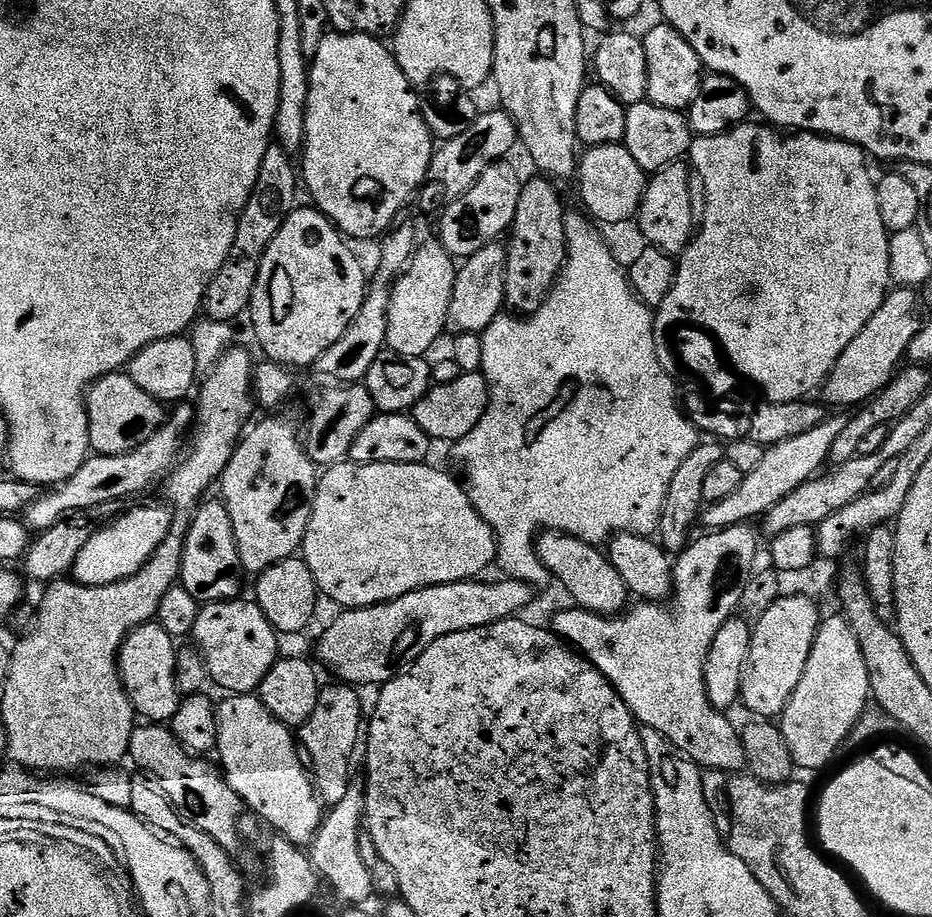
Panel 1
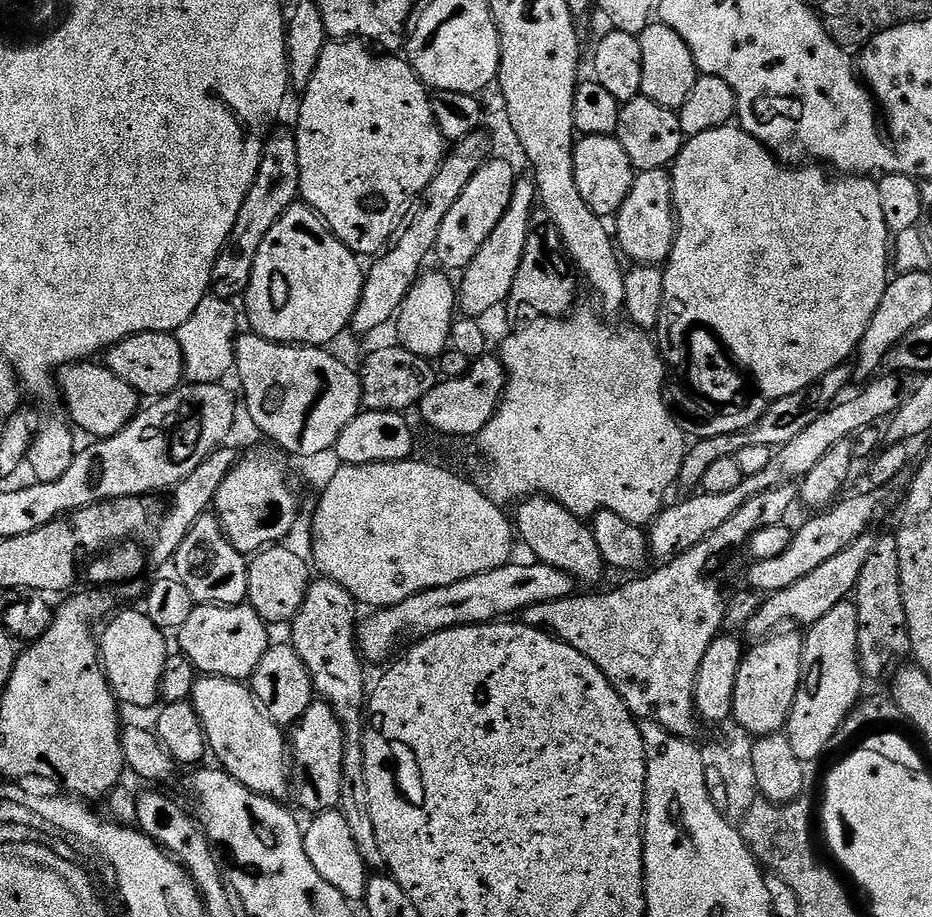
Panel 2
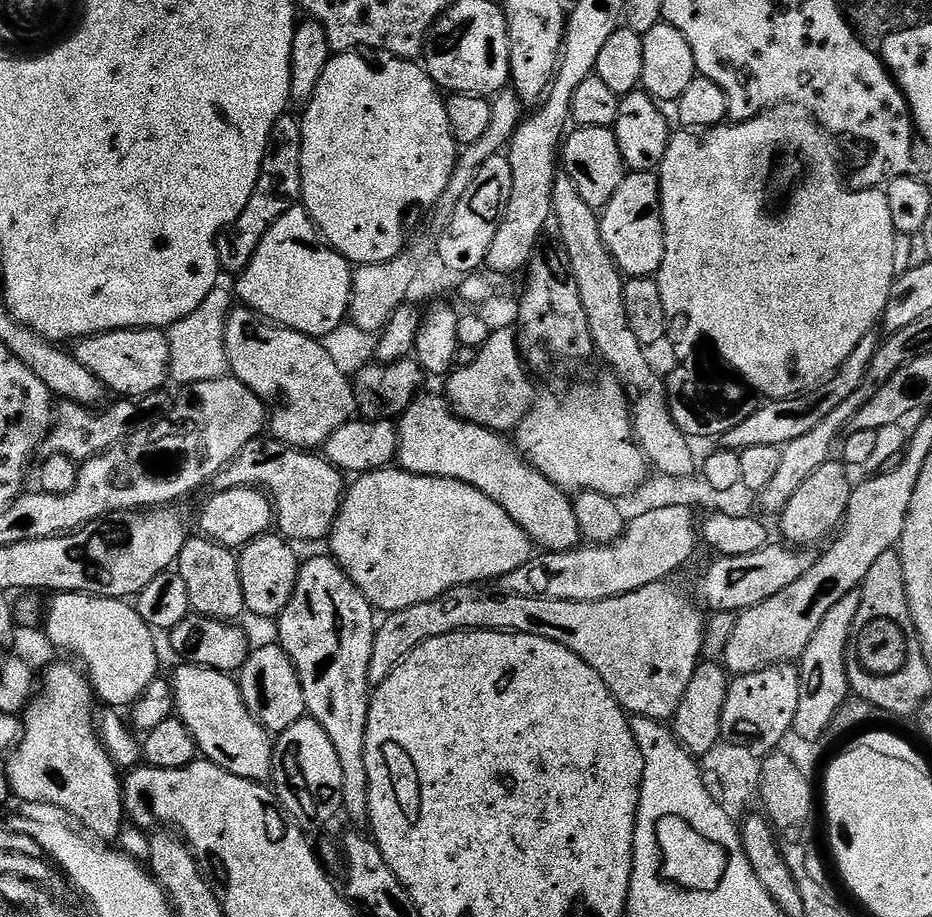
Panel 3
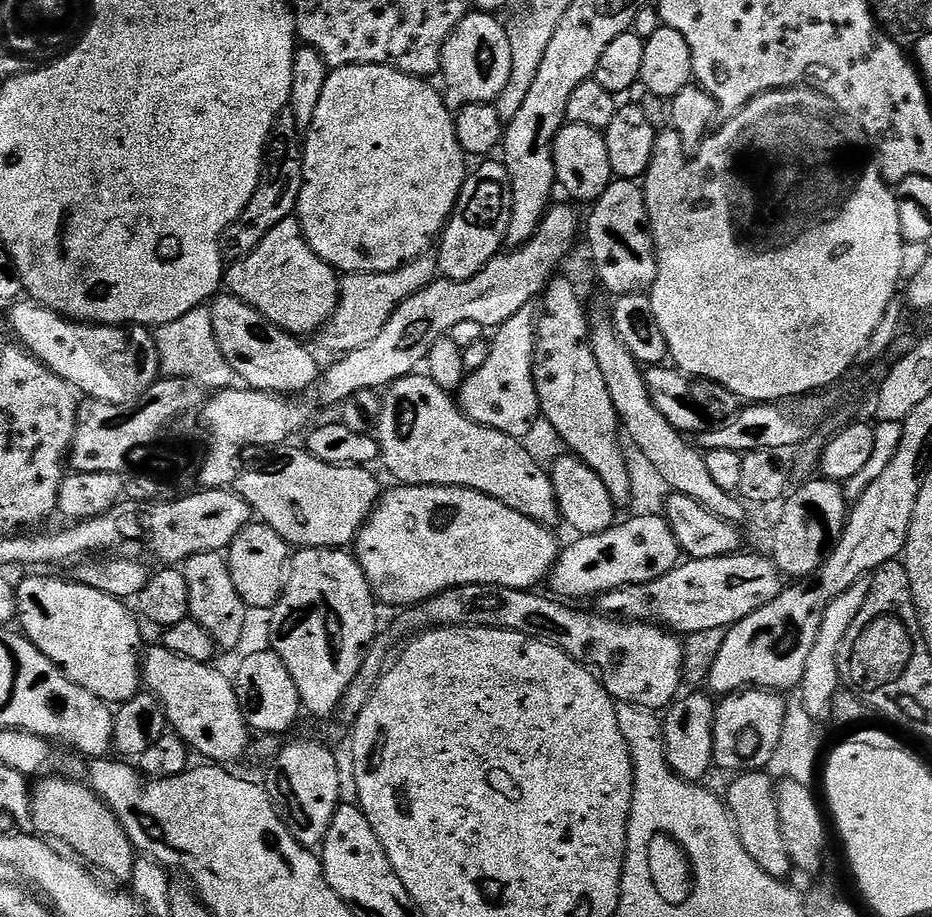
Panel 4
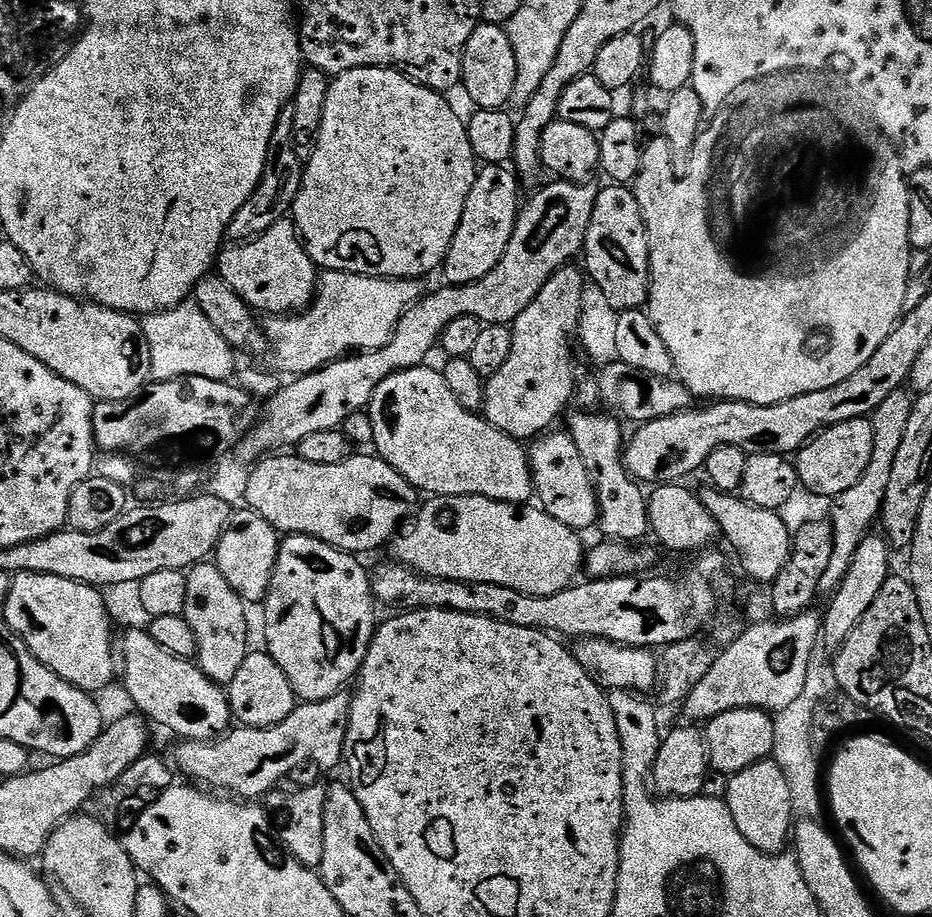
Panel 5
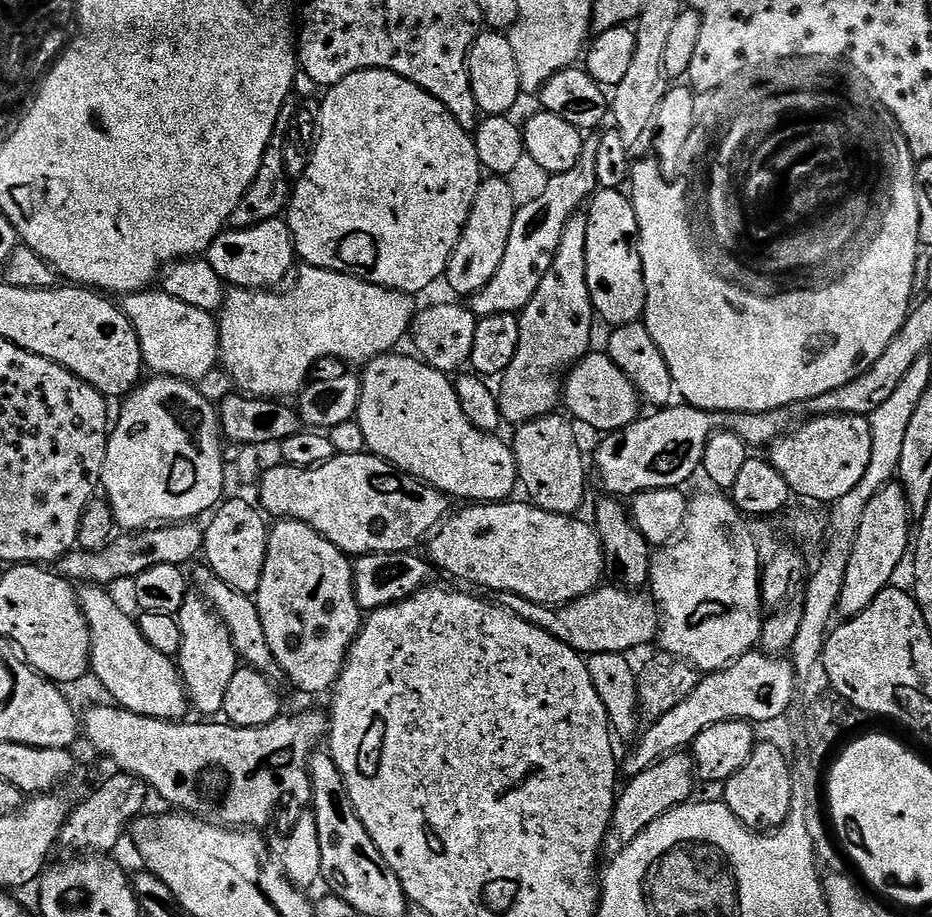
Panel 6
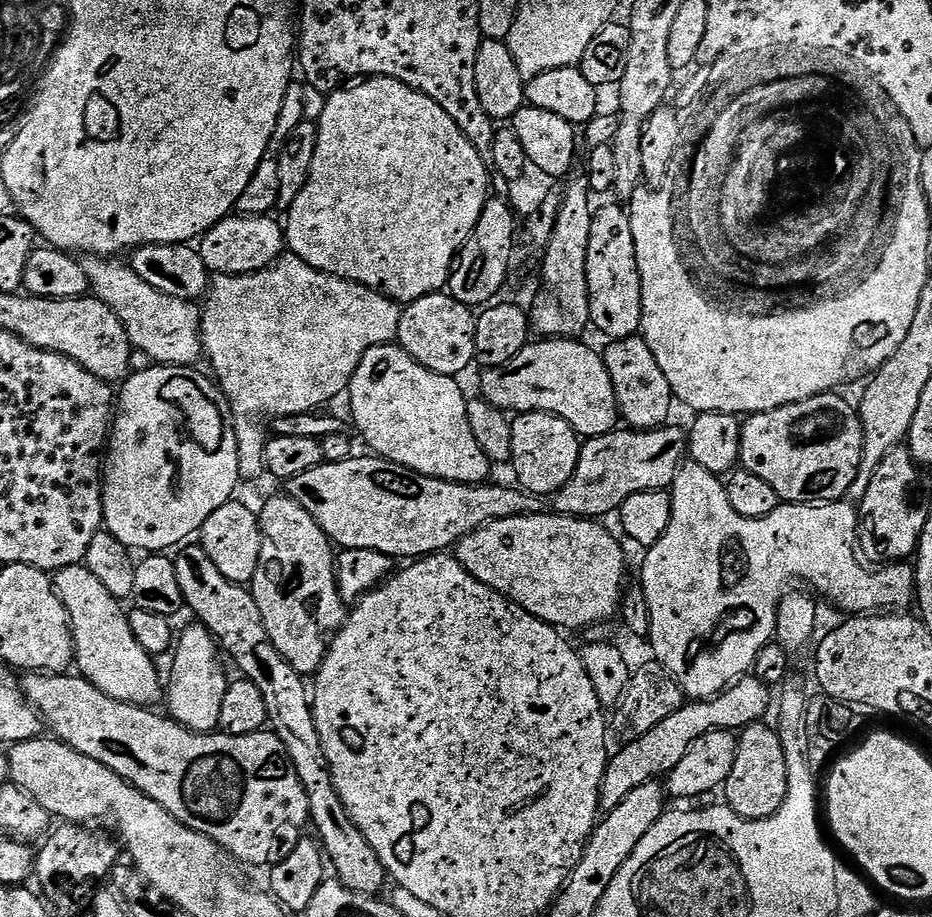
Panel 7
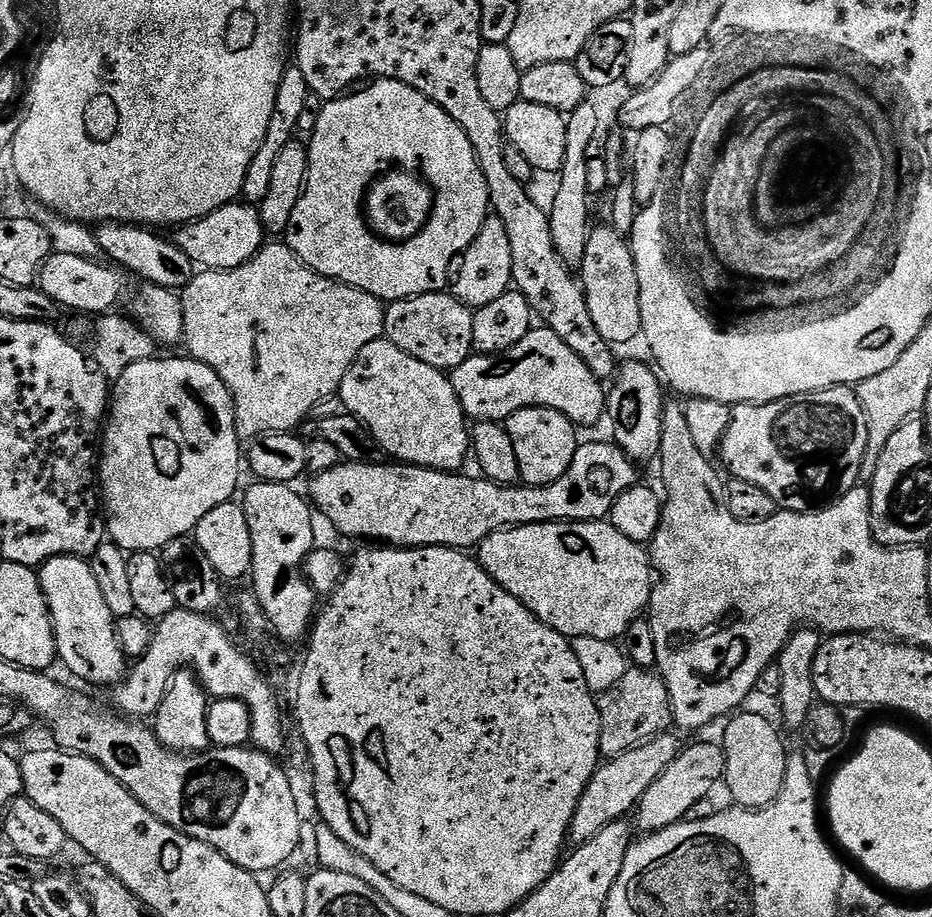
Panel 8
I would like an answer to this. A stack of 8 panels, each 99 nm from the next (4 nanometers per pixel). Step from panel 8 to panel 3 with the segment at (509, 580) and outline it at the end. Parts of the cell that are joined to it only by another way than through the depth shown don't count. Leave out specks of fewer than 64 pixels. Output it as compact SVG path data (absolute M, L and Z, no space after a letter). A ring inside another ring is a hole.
M399 466L379 468L376 472L365 472L357 475L353 480L356 481L353 484L351 481L348 491L345 491L341 512L336 516L335 526L332 528L330 555L344 569L344 573L354 582L354 586L358 586L358 590L362 590L362 594L371 602L377 613L391 614L398 610L406 610L410 606L418 606L422 602L430 602L450 590L460 588L463 584L480 586L488 582L484 580L499 581L501 576L518 570L520 566L533 559L534 545L532 539L522 530L522 526L518 526L518 522L514 522L514 518L510 518L510 514L506 514L506 510L502 510L502 506L498 506L498 502L486 498L486 494L482 494L482 490L478 490L474 486L450 478L419 476L413 472L405 472Z

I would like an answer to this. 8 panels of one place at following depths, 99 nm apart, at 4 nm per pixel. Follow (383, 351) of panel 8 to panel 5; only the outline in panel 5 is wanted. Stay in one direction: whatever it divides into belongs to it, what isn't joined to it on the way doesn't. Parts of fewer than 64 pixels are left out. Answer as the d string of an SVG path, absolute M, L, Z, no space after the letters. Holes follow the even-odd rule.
M421 366L419 368L407 368L401 372L390 374L390 378L386 378L386 382L382 382L378 386L378 390L374 390L372 400L366 409L370 422L374 426L374 445L375 455L381 460L387 462L390 466L394 466L394 470L398 470L398 474L402 474L402 478L406 478L406 482L410 482L417 490L424 494L432 496L481 496L482 498L490 498L498 502L506 502L507 504L527 504L533 499L532 491L532 468L528 464L528 453L525 445L521 441L515 440L513 436L502 434L502 430L495 428L491 422L485 420L483 415L467 412L458 402L458 398L454 398L454 394L450 391L450 386L446 386L443 371L436 372L429 366Z

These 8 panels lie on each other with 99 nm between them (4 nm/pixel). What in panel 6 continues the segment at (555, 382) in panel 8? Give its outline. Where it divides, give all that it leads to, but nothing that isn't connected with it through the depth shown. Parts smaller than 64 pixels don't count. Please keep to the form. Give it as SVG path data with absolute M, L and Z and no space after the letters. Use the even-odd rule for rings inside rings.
M589 351L588 355L572 365L562 384L562 404L565 409L568 407L573 412L571 415L577 421L580 419L586 427L593 428L599 434L618 432L640 419L642 401L630 378L618 370L607 351L596 351Z

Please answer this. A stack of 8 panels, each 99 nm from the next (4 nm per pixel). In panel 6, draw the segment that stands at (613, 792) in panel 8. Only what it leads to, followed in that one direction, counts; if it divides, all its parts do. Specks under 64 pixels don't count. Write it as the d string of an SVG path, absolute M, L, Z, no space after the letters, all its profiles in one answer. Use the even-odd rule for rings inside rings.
M759 650L748 652L721 672L707 673L690 698L686 698L686 702L678 702L670 714L662 714L662 718L649 723L635 741L636 749L625 760L623 757L623 775L625 772L625 777L631 778L642 774L642 770L654 766L662 757L687 749L698 738L698 734L702 734L702 730L718 722L747 720L753 726L763 726L771 719L787 717L788 707L796 694L798 696L798 677L791 659L767 656Z

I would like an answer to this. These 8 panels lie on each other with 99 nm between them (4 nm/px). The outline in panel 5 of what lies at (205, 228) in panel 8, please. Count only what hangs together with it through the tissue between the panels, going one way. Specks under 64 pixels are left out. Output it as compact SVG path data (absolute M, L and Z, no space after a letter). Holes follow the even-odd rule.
M288 218L270 226L270 230L266 230L266 234L262 234L256 240L221 247L218 275L249 308L257 313L268 312L264 314L269 317L304 311L312 303L318 283L316 263L304 249L304 241L300 239L295 223Z

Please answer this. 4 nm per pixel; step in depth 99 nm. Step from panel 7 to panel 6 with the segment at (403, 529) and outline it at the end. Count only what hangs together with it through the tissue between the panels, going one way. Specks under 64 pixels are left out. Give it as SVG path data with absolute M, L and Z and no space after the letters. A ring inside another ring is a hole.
M337 454L333 460L320 464L317 468L292 468L283 462L277 465L277 468L272 468L269 472L267 469L258 481L259 503L263 511L272 518L297 520L310 526L326 537L335 548L352 558L365 556L368 552L413 551L419 540L427 541L435 533L450 512L449 497L425 484L423 480L400 471L380 456Z

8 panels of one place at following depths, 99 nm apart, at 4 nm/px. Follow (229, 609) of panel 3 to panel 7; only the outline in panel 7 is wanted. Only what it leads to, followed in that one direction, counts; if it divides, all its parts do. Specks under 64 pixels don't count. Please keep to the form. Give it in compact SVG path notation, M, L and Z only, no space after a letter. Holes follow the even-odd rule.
M192 622L181 636L179 633L171 660L172 669L168 676L166 672L167 715L191 732L217 731L220 727L218 717L222 715L222 701L226 699L230 680L229 677L224 677L225 661L216 640L203 624Z

